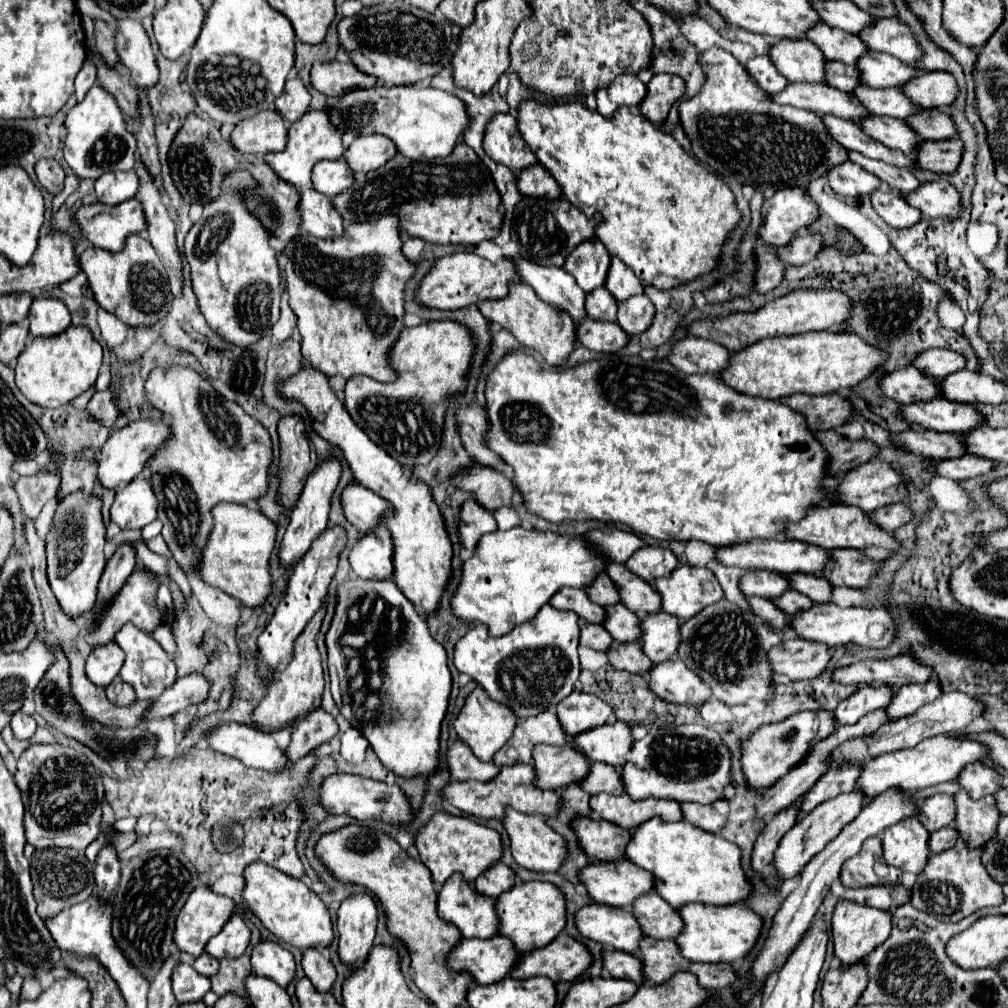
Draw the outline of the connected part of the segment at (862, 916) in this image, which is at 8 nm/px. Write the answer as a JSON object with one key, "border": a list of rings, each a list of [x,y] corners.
{"border":[[[839,900],[831,920],[835,956],[843,962],[843,966],[863,960],[871,950],[875,950],[879,944],[883,944],[883,940],[889,938],[891,930],[893,930],[893,916],[887,910],[857,904],[853,900]]]}

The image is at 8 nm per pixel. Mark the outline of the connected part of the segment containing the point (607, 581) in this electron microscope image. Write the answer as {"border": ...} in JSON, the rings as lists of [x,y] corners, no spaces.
{"border":[[[607,574],[597,576],[597,580],[589,586],[587,594],[595,604],[601,604],[601,606],[615,606],[615,604],[621,602],[619,590]]]}

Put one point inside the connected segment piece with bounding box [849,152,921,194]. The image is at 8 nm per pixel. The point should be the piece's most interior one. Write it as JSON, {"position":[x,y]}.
{"position":[901,181]}

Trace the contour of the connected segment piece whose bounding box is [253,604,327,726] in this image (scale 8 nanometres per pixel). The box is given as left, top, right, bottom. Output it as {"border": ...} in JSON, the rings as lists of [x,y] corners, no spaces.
{"border":[[[323,604],[317,614],[311,618],[311,622],[305,626],[305,630],[301,632],[301,636],[295,640],[295,648],[293,648],[293,656],[291,662],[277,674],[275,682],[271,684],[267,696],[263,698],[263,702],[255,708],[253,712],[253,720],[265,726],[281,726],[287,720],[299,720],[301,716],[305,716],[309,712],[309,708],[313,706],[313,700],[321,696],[323,692],[323,666],[321,666],[321,654],[317,648],[317,634],[319,628],[323,624],[325,618],[325,610],[327,606]]]}

